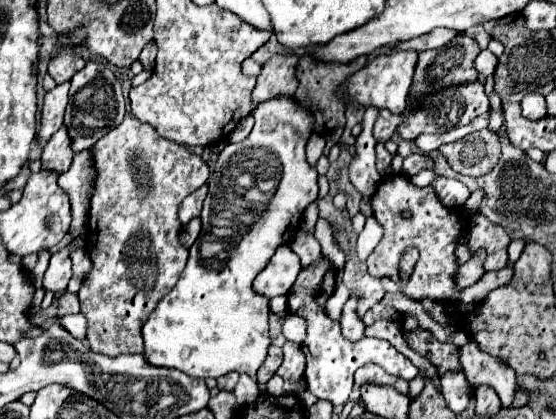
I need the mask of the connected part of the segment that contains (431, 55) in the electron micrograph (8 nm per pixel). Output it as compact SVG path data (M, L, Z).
M459 34L457 40L451 42L451 46L443 46L439 50L425 50L419 56L417 68L415 68L415 78L413 78L413 86L409 90L409 104L417 106L417 102L421 102L421 98L425 98L425 94L435 94L437 90L445 90L451 86L461 86L465 82L475 82L477 80L477 70L473 66L473 60L479 54L479 46L473 38Z

